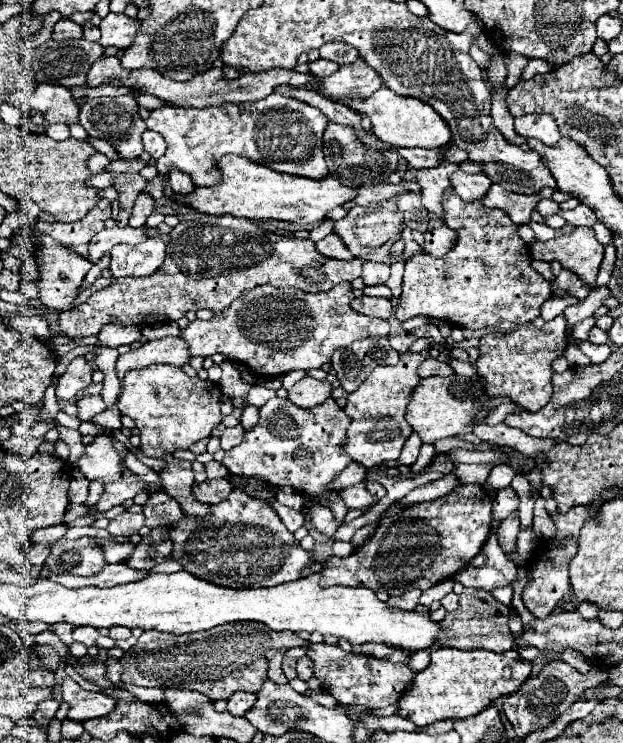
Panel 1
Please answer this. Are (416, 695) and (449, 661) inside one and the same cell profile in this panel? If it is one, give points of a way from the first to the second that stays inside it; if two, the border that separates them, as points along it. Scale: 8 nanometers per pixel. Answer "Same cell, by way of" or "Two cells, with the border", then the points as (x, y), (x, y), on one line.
Same cell, by way of (437, 684)

